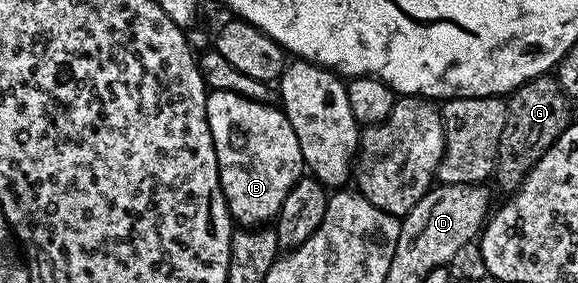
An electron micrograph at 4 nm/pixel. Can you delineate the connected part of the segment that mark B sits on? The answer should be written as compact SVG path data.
M210 91L205 98L207 122L217 155L217 169L221 179L221 189L229 207L229 214L241 226L265 226L276 221L283 206L283 198L303 175L303 161L299 150L299 138L291 130L291 122L280 107L260 104L230 92Z

